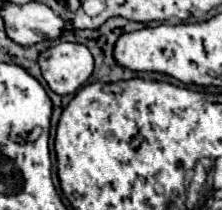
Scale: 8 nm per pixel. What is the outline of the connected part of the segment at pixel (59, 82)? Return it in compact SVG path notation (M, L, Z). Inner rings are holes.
M60 41L40 53L38 65L52 91L58 95L74 93L92 75L94 59L80 43Z

